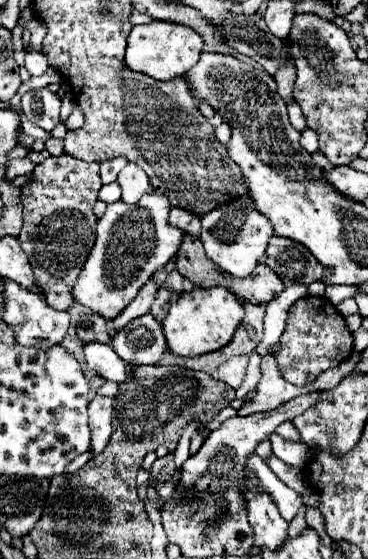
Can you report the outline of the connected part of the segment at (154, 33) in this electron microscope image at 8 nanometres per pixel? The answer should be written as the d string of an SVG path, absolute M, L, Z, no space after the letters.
M152 20L144 26L134 26L128 36L128 48L126 48L126 64L134 72L148 74L156 80L172 80L178 76L184 76L200 58L204 40L198 32L192 32L192 28L184 28L182 24Z

